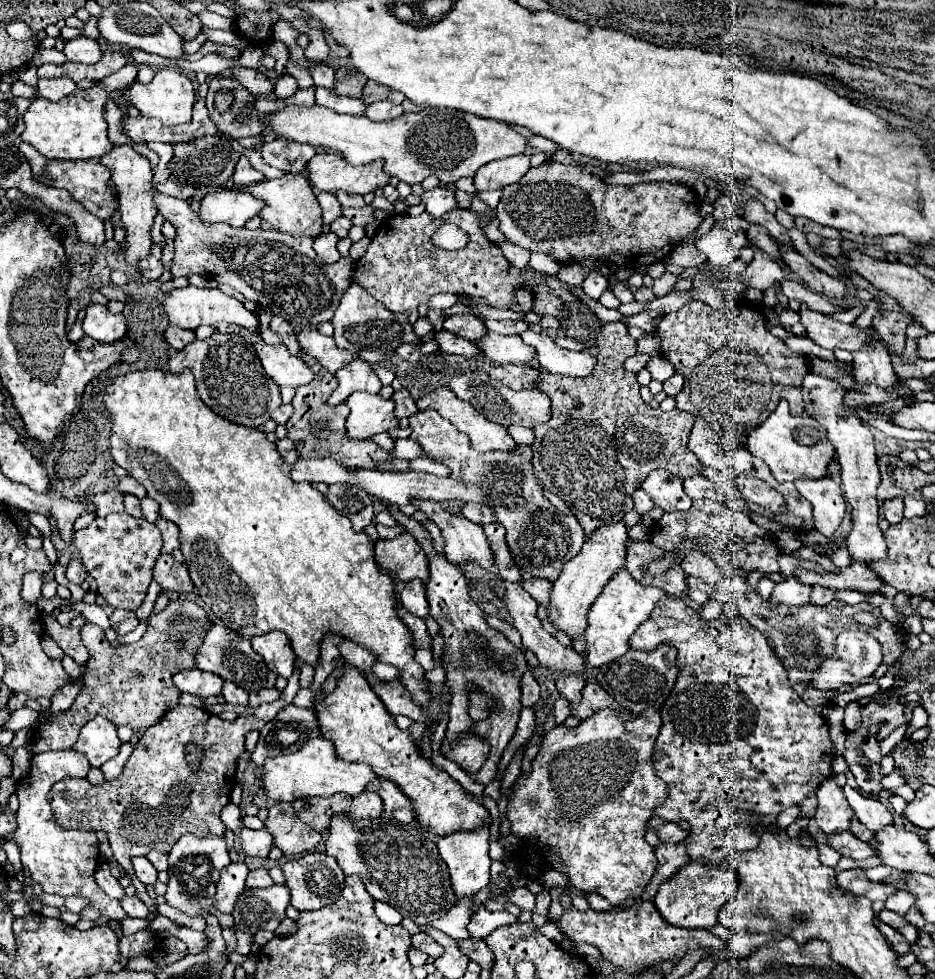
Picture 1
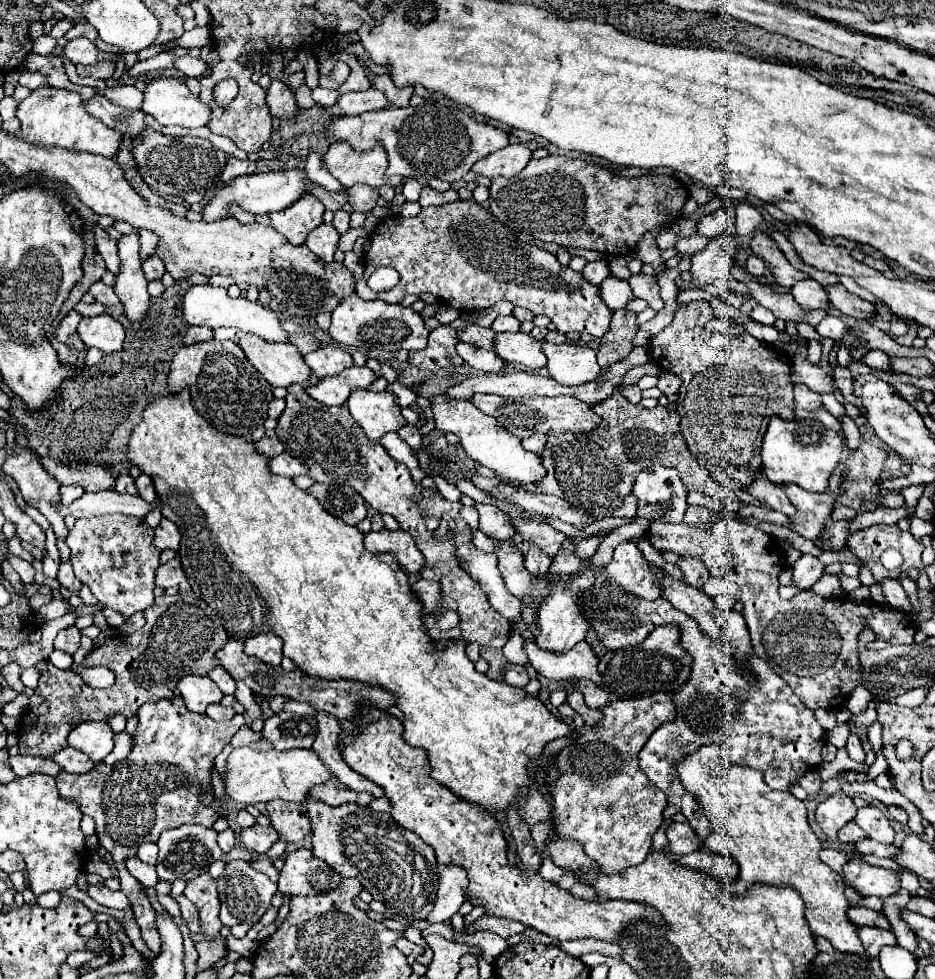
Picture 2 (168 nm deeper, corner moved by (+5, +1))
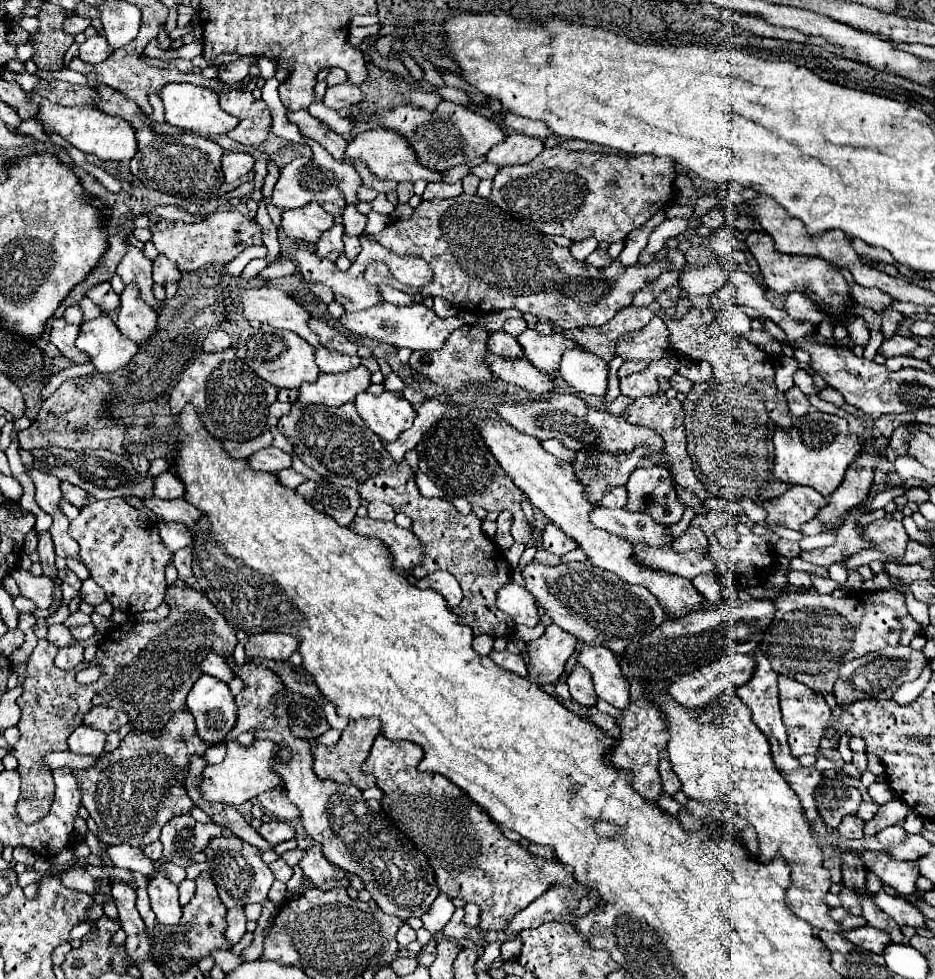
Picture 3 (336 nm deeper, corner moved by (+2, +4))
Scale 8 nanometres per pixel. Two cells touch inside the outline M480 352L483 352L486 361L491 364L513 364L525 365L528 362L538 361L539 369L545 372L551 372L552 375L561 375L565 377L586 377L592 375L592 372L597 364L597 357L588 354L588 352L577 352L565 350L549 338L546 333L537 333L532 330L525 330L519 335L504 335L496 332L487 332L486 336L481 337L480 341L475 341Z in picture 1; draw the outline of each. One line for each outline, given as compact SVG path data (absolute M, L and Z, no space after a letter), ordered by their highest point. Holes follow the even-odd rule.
M525 330L519 334L522 340L535 348L539 369L551 372L552 375L565 377L586 377L592 375L597 364L597 357L588 352L565 350L549 338L546 333Z
M488 331L486 336L475 341L475 344L491 364L525 365L537 358L535 348L526 344L519 335L502 336Z

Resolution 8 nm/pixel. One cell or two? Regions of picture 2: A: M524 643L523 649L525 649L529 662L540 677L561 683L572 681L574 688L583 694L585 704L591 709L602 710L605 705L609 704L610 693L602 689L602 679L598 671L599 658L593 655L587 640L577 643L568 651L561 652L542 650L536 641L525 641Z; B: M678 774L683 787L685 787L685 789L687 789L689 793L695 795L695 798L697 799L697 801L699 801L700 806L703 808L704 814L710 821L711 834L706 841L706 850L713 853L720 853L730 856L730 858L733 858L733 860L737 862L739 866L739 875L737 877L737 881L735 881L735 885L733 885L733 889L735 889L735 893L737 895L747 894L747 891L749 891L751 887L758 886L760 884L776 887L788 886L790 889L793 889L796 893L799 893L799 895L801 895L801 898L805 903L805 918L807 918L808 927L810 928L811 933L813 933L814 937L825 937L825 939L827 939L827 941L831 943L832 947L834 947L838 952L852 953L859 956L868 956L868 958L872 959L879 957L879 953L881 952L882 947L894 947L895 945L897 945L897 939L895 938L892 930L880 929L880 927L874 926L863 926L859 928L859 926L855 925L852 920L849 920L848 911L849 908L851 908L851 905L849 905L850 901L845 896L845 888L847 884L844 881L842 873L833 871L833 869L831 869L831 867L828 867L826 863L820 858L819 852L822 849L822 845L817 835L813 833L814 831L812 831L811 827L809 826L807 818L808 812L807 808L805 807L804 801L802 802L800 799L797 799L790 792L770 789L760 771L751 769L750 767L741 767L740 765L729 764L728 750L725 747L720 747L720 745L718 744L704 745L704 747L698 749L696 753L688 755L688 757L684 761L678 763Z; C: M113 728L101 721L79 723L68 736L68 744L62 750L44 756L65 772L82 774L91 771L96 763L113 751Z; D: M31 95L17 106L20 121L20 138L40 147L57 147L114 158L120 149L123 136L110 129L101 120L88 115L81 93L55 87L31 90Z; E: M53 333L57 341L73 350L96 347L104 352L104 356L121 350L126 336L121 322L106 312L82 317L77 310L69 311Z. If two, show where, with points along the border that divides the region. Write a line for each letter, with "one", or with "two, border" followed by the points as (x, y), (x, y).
A: two, border (573, 683), (577, 679), (584, 678), (590, 679), (601, 686)
B: two, border (860, 928), (857, 931), (858, 938), (866, 955)
C: two, border (68, 744), (80, 750), (94, 763)
D: one
E: two, border (82, 317), (77, 325), (76, 333), (86, 346)

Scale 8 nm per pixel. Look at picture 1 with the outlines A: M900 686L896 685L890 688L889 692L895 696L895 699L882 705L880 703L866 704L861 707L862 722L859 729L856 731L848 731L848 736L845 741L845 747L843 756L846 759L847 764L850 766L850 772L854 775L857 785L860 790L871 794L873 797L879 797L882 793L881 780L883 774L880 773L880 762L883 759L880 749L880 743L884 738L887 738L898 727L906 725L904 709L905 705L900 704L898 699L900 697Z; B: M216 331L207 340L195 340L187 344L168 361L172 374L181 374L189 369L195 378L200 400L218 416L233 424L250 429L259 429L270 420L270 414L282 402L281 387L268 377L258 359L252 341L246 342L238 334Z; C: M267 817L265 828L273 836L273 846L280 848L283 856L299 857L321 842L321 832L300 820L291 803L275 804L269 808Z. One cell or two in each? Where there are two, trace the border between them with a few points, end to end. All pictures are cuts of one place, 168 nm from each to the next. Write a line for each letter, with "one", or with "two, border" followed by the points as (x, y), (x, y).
A: one
B: one
C: one

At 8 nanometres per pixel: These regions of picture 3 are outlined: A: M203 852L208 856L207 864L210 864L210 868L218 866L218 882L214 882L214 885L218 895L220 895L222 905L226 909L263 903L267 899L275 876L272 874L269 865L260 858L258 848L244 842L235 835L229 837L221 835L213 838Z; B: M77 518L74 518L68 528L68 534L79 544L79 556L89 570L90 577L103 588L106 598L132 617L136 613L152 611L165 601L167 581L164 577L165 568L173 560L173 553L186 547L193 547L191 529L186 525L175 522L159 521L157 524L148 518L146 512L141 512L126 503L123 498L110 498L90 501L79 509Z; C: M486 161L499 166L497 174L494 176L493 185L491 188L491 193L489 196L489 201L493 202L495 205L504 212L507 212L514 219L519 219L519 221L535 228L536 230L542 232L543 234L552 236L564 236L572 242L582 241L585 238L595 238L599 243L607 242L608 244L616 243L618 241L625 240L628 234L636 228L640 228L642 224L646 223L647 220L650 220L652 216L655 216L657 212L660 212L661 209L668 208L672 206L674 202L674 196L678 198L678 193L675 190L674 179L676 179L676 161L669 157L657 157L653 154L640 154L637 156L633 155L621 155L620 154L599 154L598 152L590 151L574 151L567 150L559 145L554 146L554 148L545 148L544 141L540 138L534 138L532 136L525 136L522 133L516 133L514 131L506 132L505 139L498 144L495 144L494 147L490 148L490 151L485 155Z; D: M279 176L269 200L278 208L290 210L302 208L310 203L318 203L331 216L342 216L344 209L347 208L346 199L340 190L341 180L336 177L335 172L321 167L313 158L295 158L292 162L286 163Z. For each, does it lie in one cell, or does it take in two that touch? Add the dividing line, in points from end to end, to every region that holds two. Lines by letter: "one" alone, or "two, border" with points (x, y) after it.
A: one
B: two, border (156, 524), (162, 543), (172, 553)
C: two, border (544, 147), (526, 163), (500, 167)
D: one

